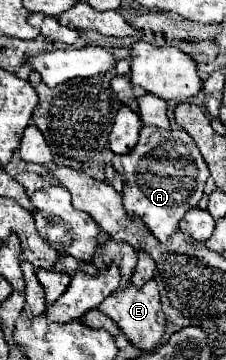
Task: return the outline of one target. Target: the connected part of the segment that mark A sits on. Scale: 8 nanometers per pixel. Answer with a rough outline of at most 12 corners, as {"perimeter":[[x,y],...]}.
{"perimeter":[[142,126],[112,166],[124,210],[160,240],[196,208],[208,166],[184,130]]}

